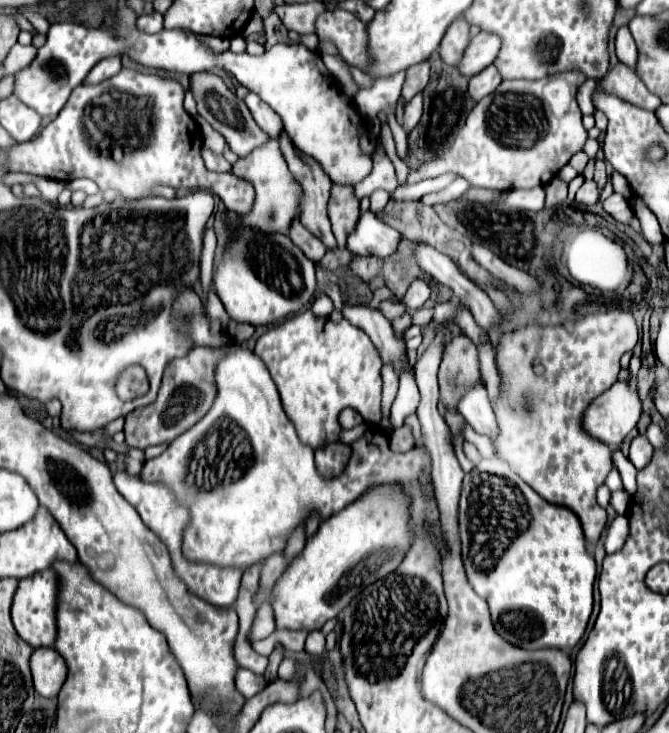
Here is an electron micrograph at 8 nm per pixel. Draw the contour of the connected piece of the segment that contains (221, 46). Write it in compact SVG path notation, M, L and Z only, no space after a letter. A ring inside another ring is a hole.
M196 34L196 37L202 43L210 46L210 48L212 48L212 50L214 50L214 52L216 53L224 52L230 47L230 40L227 38L212 37L198 34Z

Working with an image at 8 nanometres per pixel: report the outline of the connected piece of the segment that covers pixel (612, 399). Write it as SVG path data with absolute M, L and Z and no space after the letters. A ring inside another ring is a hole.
M616 382L584 410L584 430L608 446L618 446L636 426L640 414L642 402L636 390L628 382Z

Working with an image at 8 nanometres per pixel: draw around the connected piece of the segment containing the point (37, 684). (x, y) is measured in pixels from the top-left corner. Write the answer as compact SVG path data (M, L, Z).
M34 648L30 656L34 688L44 698L56 698L66 680L66 662L54 648Z

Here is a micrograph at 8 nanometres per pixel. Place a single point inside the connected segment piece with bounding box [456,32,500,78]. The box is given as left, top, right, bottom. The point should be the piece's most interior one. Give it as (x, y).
(482, 50)

